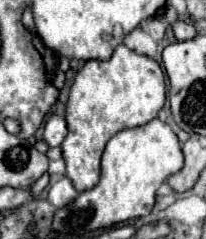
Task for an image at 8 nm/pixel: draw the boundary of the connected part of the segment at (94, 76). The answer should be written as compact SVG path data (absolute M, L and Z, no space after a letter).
M121 44L115 48L109 60L85 62L69 90L65 108L65 122L69 132L61 144L67 178L73 182L75 190L85 192L97 184L101 154L111 136L123 128L135 128L157 118L157 112L163 108L163 104L165 74L155 60L141 56Z

